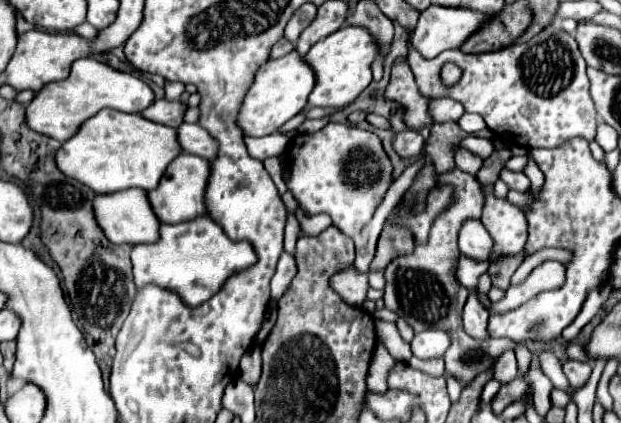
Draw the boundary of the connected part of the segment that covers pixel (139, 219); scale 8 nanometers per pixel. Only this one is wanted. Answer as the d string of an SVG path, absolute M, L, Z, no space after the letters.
M129 188L129 190L121 190L113 194L99 194L93 206L97 212L97 222L101 224L105 236L109 236L113 244L129 244L129 246L153 244L161 238L159 236L161 222L157 214L153 212L145 190L141 188Z

